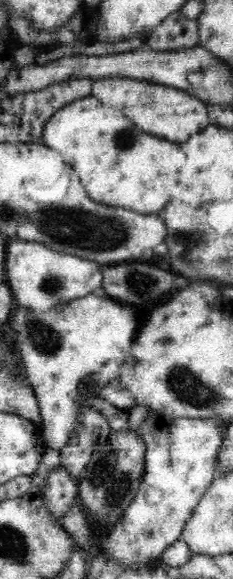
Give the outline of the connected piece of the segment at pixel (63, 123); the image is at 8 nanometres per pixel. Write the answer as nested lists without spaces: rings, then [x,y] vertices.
[[[91,95],[76,100],[56,112],[43,127],[43,143],[64,156],[64,160],[72,164],[72,168],[76,166],[76,172],[82,178],[82,184],[92,200],[108,206],[124,206],[128,210],[146,212],[146,214],[160,212],[160,208],[164,208],[170,196],[170,192],[166,192],[166,182],[176,182],[176,172],[182,164],[182,154],[180,148],[176,148],[176,144],[168,140],[160,140],[140,130],[120,110],[106,107]]]

